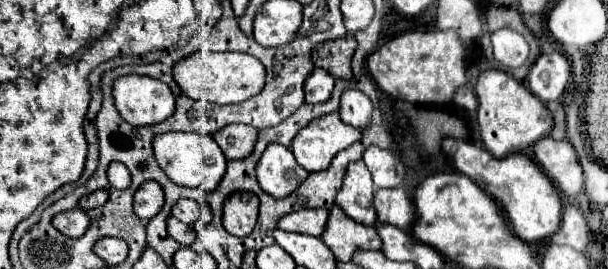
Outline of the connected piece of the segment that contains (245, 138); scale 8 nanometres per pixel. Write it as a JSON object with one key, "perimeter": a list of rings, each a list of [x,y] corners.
{"perimeter":[[[229,124],[219,132],[215,132],[213,138],[223,150],[227,160],[239,160],[239,158],[247,158],[247,154],[251,154],[251,150],[255,148],[257,130],[247,124],[239,124],[239,126]]]}

